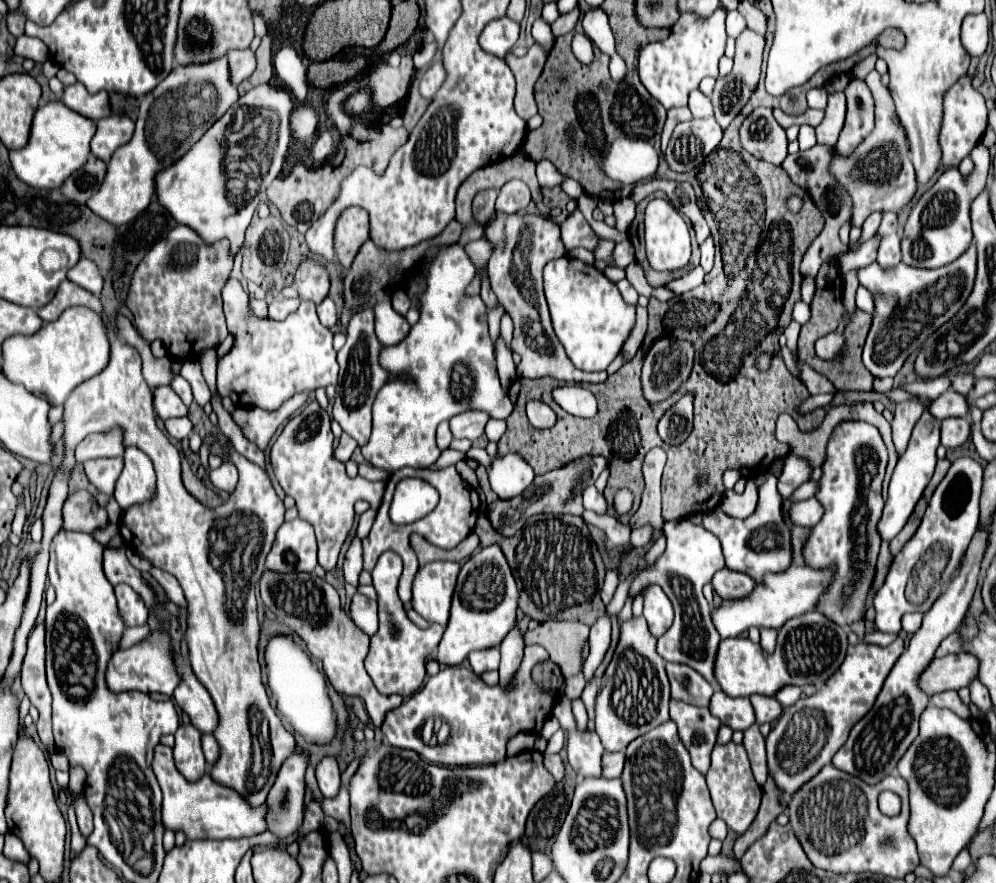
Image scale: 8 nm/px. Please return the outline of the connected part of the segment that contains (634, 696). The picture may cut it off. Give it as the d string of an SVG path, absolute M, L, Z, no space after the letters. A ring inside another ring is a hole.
M631 618L621 624L621 640L601 678L595 702L595 730L607 752L625 750L631 740L669 720L669 680L665 660L657 654L655 642L643 618ZM645 700L647 706L639 706Z

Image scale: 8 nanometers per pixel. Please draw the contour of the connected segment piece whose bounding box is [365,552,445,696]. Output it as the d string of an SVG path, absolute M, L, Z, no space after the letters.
M383 552L377 560L377 566L373 568L373 586L379 594L379 630L375 636L371 636L365 670L381 694L411 696L423 684L425 658L435 652L445 628L439 624L431 624L427 630L421 630L407 618L403 604L397 596L399 576L401 558L395 552Z

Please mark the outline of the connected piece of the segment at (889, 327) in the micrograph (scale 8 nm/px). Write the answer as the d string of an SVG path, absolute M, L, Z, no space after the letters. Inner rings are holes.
M971 244L957 260L937 270L921 270L905 266L903 262L895 268L879 268L877 262L859 268L859 284L865 286L875 300L873 322L863 346L863 364L875 378L893 378L907 356L923 346L927 336L951 320L959 308L967 302L975 284L977 272L977 248Z

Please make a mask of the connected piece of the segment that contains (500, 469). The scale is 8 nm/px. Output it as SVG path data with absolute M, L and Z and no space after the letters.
M517 454L495 458L489 470L491 488L501 500L511 500L519 496L527 486L531 486L533 478L535 478L533 468L527 466L523 458Z

